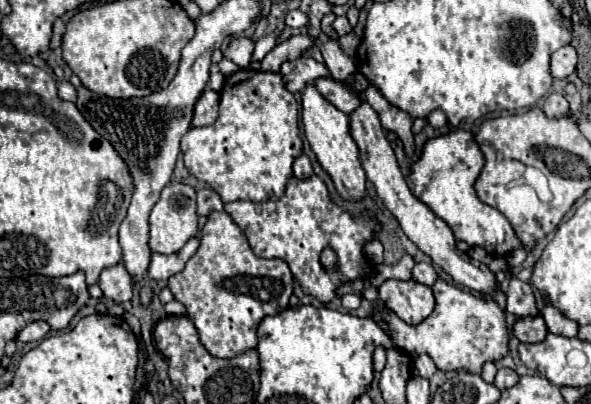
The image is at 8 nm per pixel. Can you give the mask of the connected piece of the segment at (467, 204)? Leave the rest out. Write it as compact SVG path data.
M456 130L440 138L432 138L426 142L420 160L412 166L412 182L414 196L420 198L440 220L444 220L456 240L464 240L470 248L480 246L488 254L506 256L508 252L522 248L516 238L510 222L496 208L482 204L476 196L474 182L478 180L484 168L484 154L474 140L474 134L466 130Z

